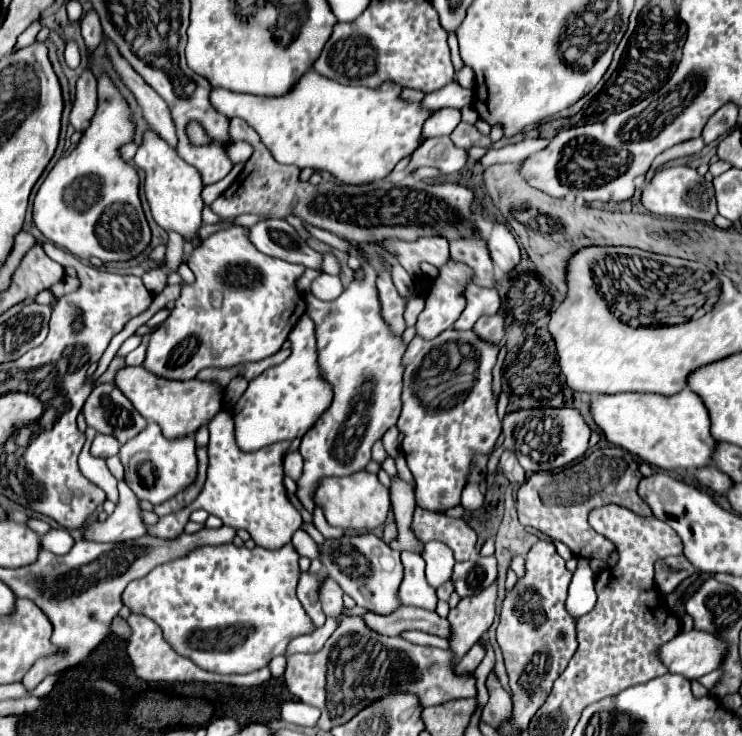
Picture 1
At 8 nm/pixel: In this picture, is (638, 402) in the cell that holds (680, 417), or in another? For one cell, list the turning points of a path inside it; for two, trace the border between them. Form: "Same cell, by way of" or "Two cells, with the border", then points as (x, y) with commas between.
Same cell, by way of (659, 412)

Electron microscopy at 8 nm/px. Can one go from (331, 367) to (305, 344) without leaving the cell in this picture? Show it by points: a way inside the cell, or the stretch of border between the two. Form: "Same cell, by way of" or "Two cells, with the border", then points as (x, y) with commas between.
Two cells, with the border (318, 420), (332, 404), (333, 387), (321, 374), (320, 364), (317, 362), (318, 350), (315, 325), (312, 319), (309, 318), (309, 315), (305, 314)

